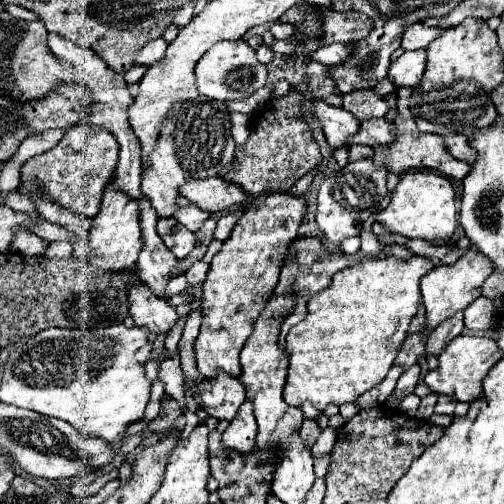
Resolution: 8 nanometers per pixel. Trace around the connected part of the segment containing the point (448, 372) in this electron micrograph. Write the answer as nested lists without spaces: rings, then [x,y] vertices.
[[[455,337],[439,355],[439,367],[425,375],[425,383],[435,393],[445,393],[455,397],[457,401],[471,403],[483,395],[481,381],[487,371],[503,357],[499,345],[487,337]]]

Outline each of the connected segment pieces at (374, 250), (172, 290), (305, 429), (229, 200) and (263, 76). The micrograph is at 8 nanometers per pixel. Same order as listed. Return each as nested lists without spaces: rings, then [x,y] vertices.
[[[361,231],[361,251],[365,255],[373,255],[373,257],[379,257],[379,253],[383,251],[383,245],[377,241],[377,237],[372,231]]]
[[[185,272],[180,273],[175,278],[171,279],[166,287],[168,297],[172,297],[181,293],[188,286]]]
[[[303,419],[303,425],[299,429],[299,435],[303,437],[303,443],[307,443],[309,447],[313,447],[315,441],[317,441],[317,437],[319,437],[319,433],[321,433],[321,427],[317,425],[315,419]]]
[[[207,177],[207,179],[191,179],[183,185],[181,195],[187,197],[193,205],[205,211],[223,211],[231,205],[237,205],[249,197],[243,193],[239,185],[225,181],[223,177]]]
[[[243,39],[239,41],[221,41],[211,51],[203,55],[199,65],[195,67],[197,89],[207,99],[231,101],[231,99],[247,99],[257,89],[267,83],[267,67],[257,61],[255,49],[251,49]]]

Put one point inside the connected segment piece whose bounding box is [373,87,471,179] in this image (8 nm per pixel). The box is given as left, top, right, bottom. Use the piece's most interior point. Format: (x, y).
(413, 150)

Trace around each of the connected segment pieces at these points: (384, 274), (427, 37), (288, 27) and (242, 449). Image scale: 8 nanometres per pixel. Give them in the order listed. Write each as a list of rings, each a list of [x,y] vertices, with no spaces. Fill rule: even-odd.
[[[383,257],[359,261],[339,273],[335,273],[333,283],[311,297],[307,303],[307,315],[301,323],[291,327],[287,335],[287,355],[289,355],[289,373],[283,389],[283,397],[289,405],[299,407],[303,401],[311,401],[317,409],[325,409],[327,405],[343,405],[355,403],[365,391],[379,385],[389,373],[397,353],[401,351],[403,339],[409,333],[411,319],[417,315],[421,305],[419,279],[433,269],[433,261],[429,257]]]
[[[417,23],[417,25],[411,25],[411,27],[405,29],[403,39],[401,39],[401,47],[405,51],[423,49],[423,47],[427,47],[433,41],[433,37],[439,37],[439,35],[443,35],[443,29],[427,27],[423,23]]]
[[[273,23],[271,27],[269,27],[269,31],[271,31],[271,35],[275,37],[275,39],[289,39],[293,33],[295,33],[295,29],[297,29],[297,25],[295,23]]]
[[[245,401],[239,407],[239,413],[229,423],[227,431],[223,433],[223,445],[227,449],[235,449],[237,453],[249,455],[255,447],[255,435],[257,435],[257,421],[253,415],[251,401]]]

